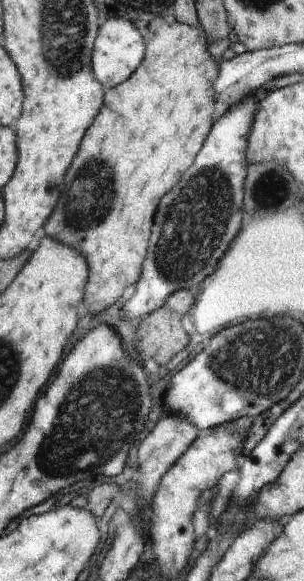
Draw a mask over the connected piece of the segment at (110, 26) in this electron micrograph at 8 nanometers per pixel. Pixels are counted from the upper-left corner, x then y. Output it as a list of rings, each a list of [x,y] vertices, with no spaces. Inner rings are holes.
[[[122,17],[107,18],[106,23],[99,27],[96,36],[93,54],[91,57],[92,71],[96,79],[104,89],[112,88],[126,81],[142,63],[146,53],[146,39],[140,34],[140,30],[130,21]]]

